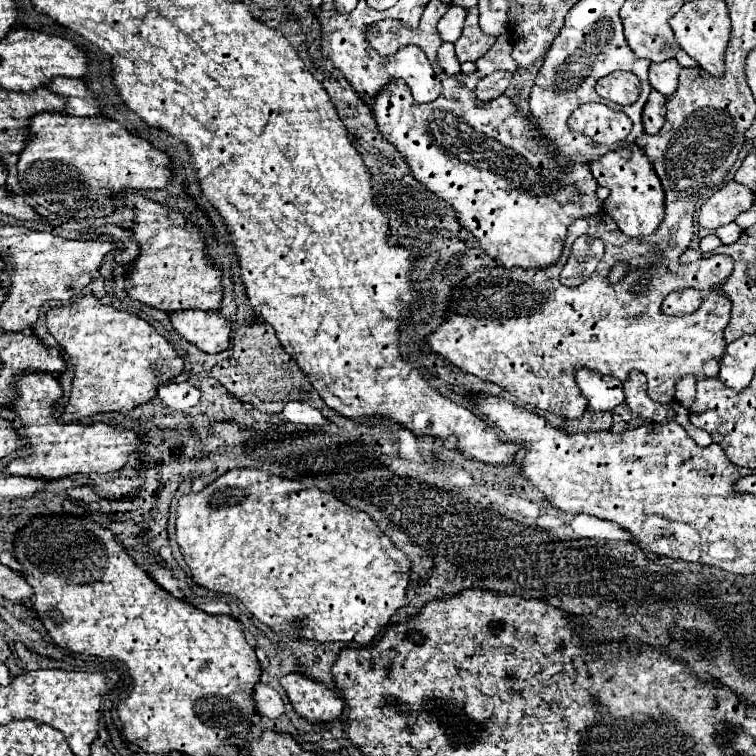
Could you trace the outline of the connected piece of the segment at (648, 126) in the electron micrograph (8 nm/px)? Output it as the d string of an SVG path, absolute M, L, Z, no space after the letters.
M651 90L649 100L647 100L642 113L643 127L647 134L655 134L663 126L663 122L665 122L665 102L667 100L665 100L663 94L659 94L657 90Z

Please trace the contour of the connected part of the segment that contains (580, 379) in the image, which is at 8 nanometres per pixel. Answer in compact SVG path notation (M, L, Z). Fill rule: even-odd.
M581 366L575 372L575 380L591 410L613 410L617 404L623 402L623 384L613 376L601 376Z

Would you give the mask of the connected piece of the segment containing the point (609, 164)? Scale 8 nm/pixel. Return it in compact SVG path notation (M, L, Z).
M629 144L601 156L597 162L591 164L591 174L599 182L599 186L609 190L603 208L617 222L623 234L633 238L633 236L649 236L657 232L665 216L665 192L661 180L655 174L653 164L647 160L645 152L639 146Z

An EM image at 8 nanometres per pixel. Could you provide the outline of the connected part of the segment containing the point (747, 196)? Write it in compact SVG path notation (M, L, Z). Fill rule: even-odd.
M727 182L721 190L717 190L699 210L699 224L703 228L719 228L723 224L729 224L753 206L753 192L737 182Z

